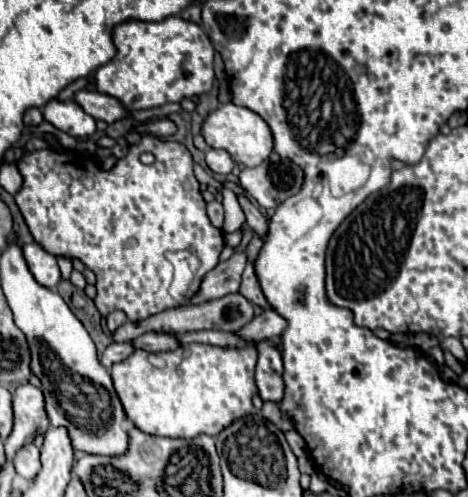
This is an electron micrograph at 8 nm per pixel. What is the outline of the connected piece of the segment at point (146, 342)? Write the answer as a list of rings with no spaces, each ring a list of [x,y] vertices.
[[[145,332],[143,336],[137,336],[135,340],[131,340],[131,346],[145,350],[145,352],[159,352],[159,350],[175,350],[179,342],[167,334]]]

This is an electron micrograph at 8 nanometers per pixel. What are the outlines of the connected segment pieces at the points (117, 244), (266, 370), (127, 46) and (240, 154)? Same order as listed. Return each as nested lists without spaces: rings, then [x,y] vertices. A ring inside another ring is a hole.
[[[143,136],[139,146],[133,146],[125,158],[117,162],[117,166],[109,172],[95,166],[89,154],[69,152],[69,150],[37,150],[25,152],[19,160],[19,172],[23,174],[23,190],[15,194],[15,202],[29,226],[31,236],[43,250],[53,256],[79,258],[93,274],[97,276],[97,296],[95,306],[101,316],[107,316],[113,310],[121,310],[129,320],[145,320],[147,316],[155,316],[169,308],[177,308],[179,304],[169,296],[169,276],[171,264],[167,260],[167,252],[177,252],[179,248],[187,248],[201,258],[201,268],[197,270],[197,278],[193,282],[193,294],[197,294],[199,284],[211,268],[219,264],[219,254],[225,248],[223,230],[215,228],[205,214],[205,200],[199,192],[199,182],[193,176],[193,160],[189,150],[175,140],[159,140],[153,136]],[[143,152],[151,152],[155,156],[153,164],[143,164],[139,156]],[[67,172],[85,172],[93,182],[79,186],[73,184],[73,176]]]
[[[263,340],[257,344],[259,360],[255,370],[255,382],[259,388],[259,396],[263,402],[281,404],[285,396],[283,384],[283,358],[275,348],[273,340]]]
[[[169,16],[161,22],[125,22],[113,28],[117,54],[95,70],[95,86],[101,94],[117,98],[125,110],[149,110],[169,102],[181,102],[213,86],[213,46],[207,34],[189,20]]]
[[[233,102],[221,104],[215,110],[211,110],[205,116],[203,124],[201,124],[201,134],[203,134],[205,142],[207,142],[207,146],[227,150],[231,154],[231,158],[237,164],[243,164],[243,166],[257,166],[257,164],[261,164],[273,150],[271,130],[265,124],[265,120],[259,114],[251,112],[249,108],[237,106]]]

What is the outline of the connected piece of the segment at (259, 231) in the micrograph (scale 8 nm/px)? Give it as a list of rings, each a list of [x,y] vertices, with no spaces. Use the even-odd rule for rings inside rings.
[[[239,196],[239,202],[241,202],[241,206],[243,206],[243,212],[245,212],[245,218],[247,218],[247,226],[261,238],[261,240],[265,240],[267,238],[267,220],[265,220],[265,216],[259,212],[259,208],[257,208],[257,204],[253,204],[249,198],[245,198],[245,196]]]

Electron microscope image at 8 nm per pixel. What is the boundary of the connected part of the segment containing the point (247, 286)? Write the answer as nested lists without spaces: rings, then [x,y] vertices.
[[[249,262],[245,272],[243,272],[243,280],[241,280],[241,288],[239,292],[251,300],[255,306],[261,306],[261,308],[267,308],[267,298],[263,296],[263,290],[259,288],[259,278],[255,276],[255,262]]]

